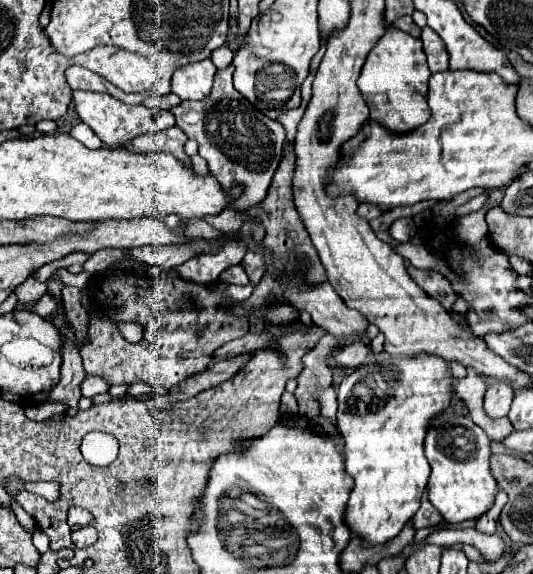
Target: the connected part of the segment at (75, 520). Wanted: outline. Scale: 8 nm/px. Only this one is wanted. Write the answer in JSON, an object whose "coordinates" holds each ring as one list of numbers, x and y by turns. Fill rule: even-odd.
{"coordinates":[[70,508,68,510,68,524,70,526,92,528,94,526,94,516,88,510,82,510,82,508]]}

